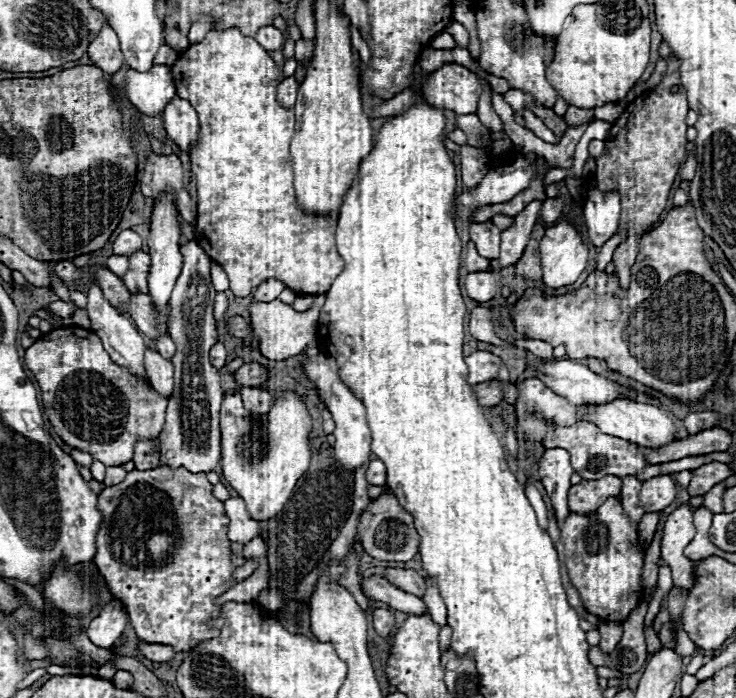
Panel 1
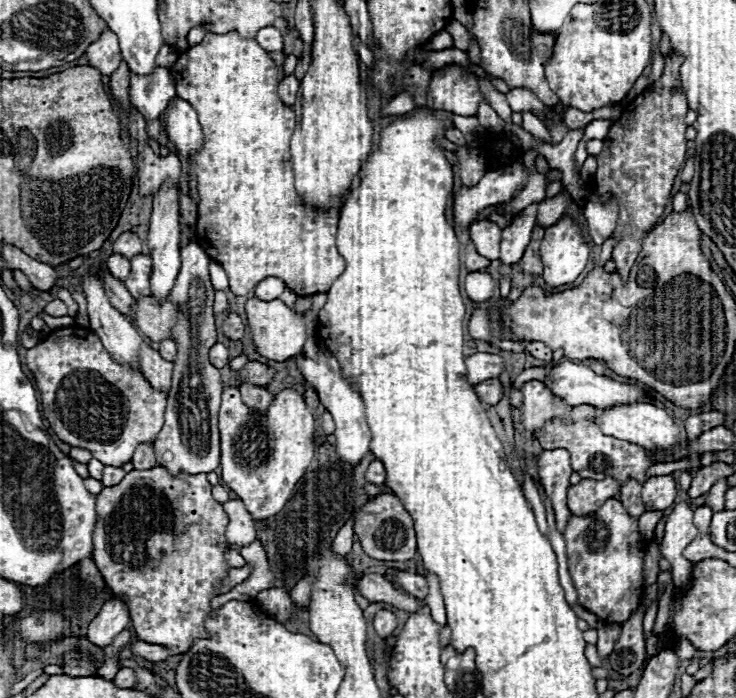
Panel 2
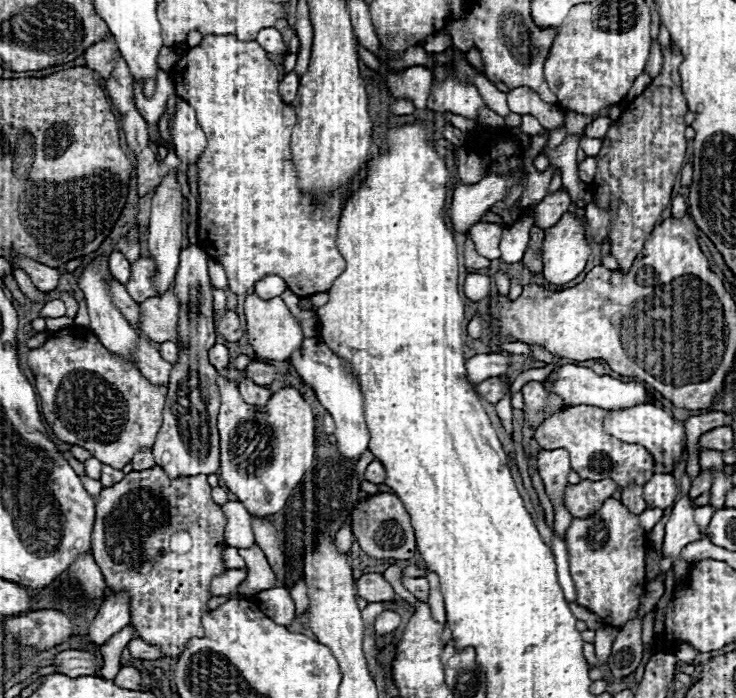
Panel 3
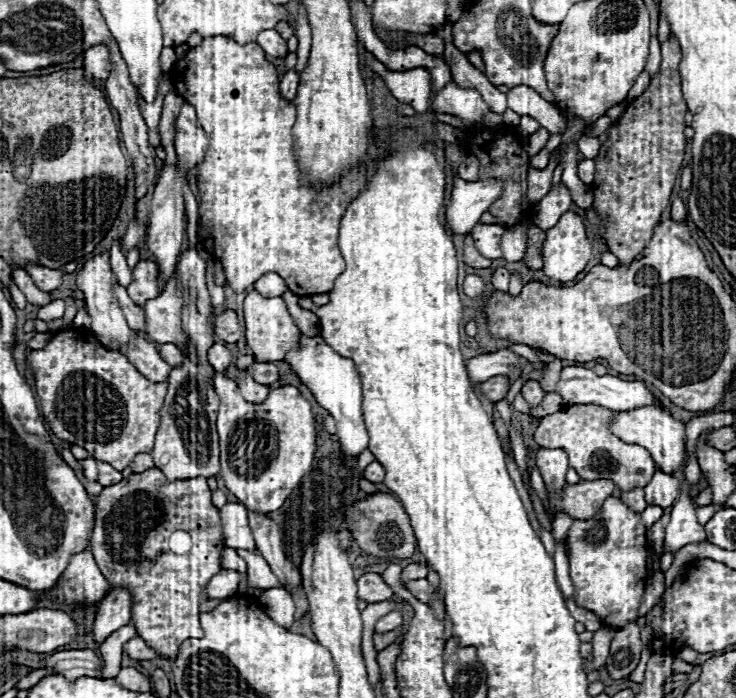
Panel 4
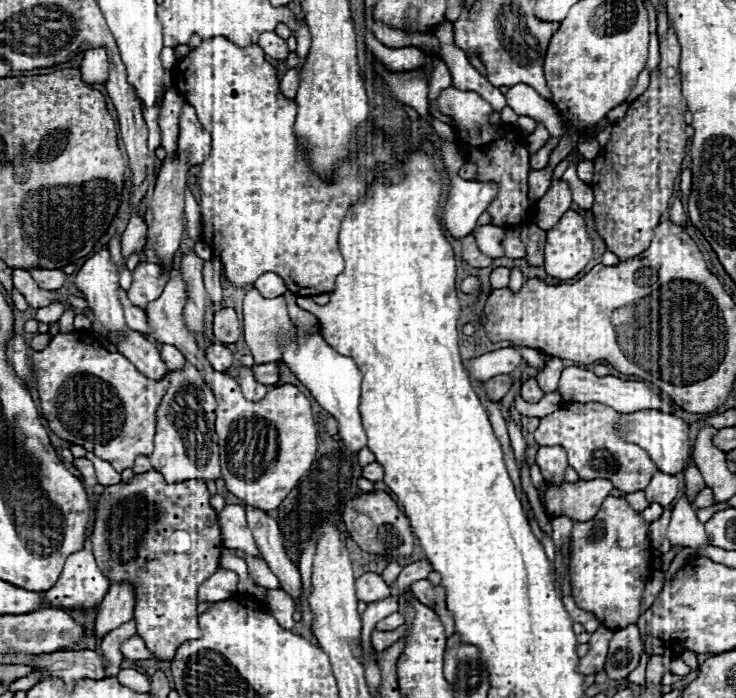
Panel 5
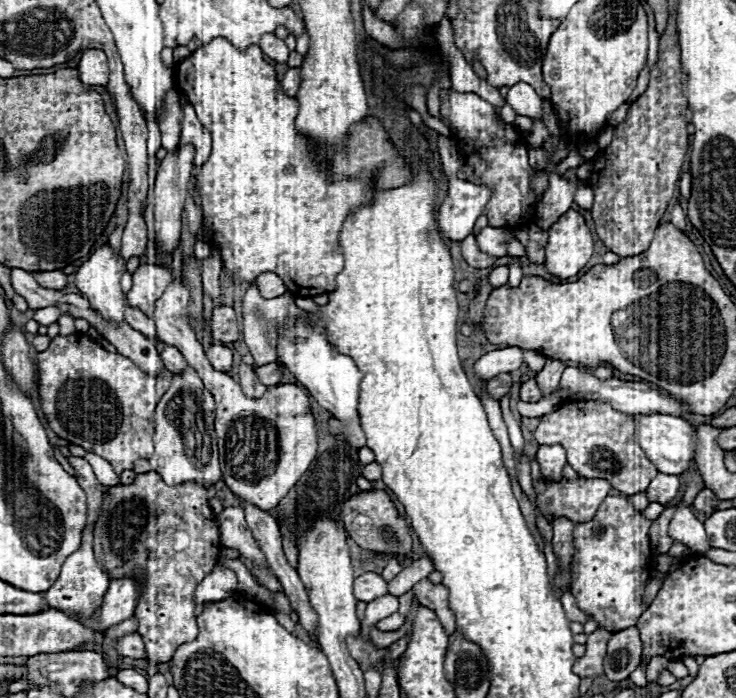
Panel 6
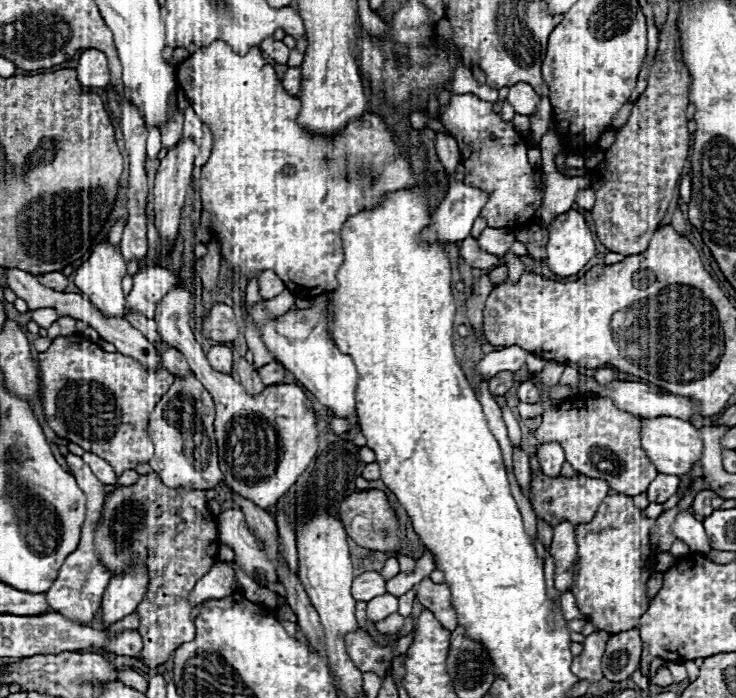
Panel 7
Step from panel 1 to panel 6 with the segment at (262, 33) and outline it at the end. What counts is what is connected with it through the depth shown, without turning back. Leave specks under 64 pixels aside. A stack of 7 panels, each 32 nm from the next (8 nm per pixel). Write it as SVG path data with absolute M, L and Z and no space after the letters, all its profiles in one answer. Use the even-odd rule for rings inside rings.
M264 34L264 36L260 38L258 46L262 48L262 52L264 52L266 56L274 58L276 62L286 62L286 60L288 60L288 52L290 52L290 50L286 48L284 40L276 38L274 34Z

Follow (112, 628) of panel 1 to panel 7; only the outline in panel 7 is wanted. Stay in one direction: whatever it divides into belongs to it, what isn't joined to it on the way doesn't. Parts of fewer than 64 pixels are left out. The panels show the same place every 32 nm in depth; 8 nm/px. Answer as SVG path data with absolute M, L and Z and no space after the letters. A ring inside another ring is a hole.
M134 564L128 572L112 576L102 600L102 624L114 624L130 616L140 604L148 586L148 572L142 564Z

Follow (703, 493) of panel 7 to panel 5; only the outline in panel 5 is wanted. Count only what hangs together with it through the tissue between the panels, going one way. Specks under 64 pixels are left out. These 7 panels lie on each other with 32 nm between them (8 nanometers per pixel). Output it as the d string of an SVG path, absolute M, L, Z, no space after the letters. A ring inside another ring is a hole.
M704 488L702 492L698 492L698 496L694 500L696 508L706 508L706 506L712 506L712 504L716 504L716 502L714 502L714 496L712 496L710 488Z

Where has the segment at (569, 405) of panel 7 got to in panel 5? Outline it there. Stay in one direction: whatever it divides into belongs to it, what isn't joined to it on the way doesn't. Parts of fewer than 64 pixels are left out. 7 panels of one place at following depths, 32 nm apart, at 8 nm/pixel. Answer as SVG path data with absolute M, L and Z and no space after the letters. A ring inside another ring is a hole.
M564 404L558 412L540 418L540 426L534 432L534 440L540 446L562 446L568 452L568 464L580 474L582 480L606 478L622 492L644 490L656 474L656 464L646 450L638 444L628 444L614 432L620 414L604 404Z

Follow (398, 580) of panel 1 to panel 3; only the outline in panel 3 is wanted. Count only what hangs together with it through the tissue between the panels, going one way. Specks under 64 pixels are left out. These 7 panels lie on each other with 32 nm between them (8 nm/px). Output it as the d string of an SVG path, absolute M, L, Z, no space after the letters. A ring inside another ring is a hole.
M402 576L400 578L404 588L408 592L412 592L420 602L426 602L428 598L428 580L426 578L410 578L410 576Z

